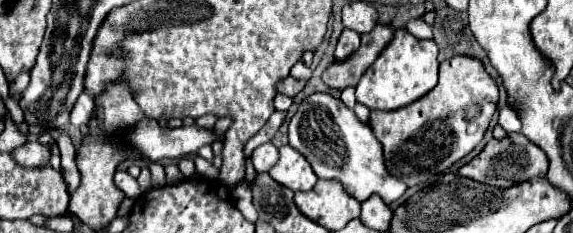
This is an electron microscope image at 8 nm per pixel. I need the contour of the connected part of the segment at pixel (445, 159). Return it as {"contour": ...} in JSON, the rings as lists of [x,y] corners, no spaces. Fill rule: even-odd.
{"contour":[[[458,55],[448,61],[442,61],[438,85],[430,93],[426,93],[422,99],[402,109],[396,109],[396,111],[372,111],[370,113],[370,127],[376,139],[384,147],[386,169],[394,175],[394,167],[396,167],[396,179],[404,181],[408,187],[418,185],[436,173],[446,171],[452,163],[460,161],[482,141],[490,125],[490,119],[496,111],[496,103],[498,103],[498,87],[494,79],[484,71],[484,65],[478,59]]]}

